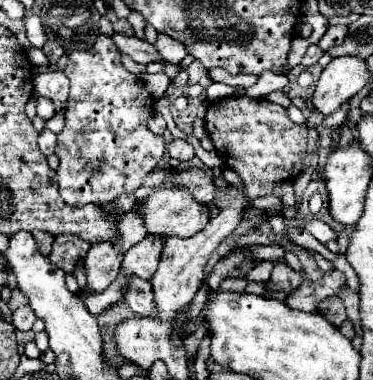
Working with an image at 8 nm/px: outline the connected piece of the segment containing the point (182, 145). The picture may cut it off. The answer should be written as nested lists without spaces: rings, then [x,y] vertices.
[[[172,140],[168,144],[168,154],[170,158],[178,158],[178,160],[190,160],[194,156],[194,148],[186,142],[186,140]]]

